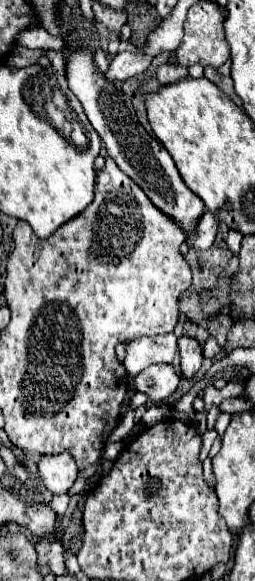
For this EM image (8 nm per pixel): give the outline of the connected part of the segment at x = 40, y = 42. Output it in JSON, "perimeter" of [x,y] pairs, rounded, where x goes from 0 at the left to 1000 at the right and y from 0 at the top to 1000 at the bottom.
{"perimeter":[[[153,41],[129,48],[98,48],[67,69],[67,79],[90,83],[200,83],[200,86],[231,86],[239,83],[239,62],[208,65],[200,59],[184,59]]]}

